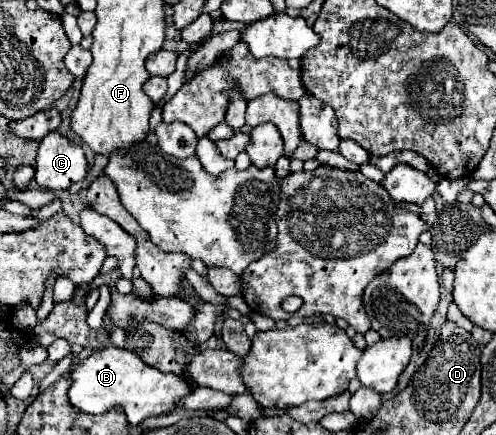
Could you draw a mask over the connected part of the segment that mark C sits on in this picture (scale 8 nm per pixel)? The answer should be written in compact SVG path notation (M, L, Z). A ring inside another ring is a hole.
M59 132L47 134L37 150L37 168L35 168L35 180L39 186L49 190L67 190L69 186L81 182L87 176L87 160L79 144L73 144L71 140L63 138Z

